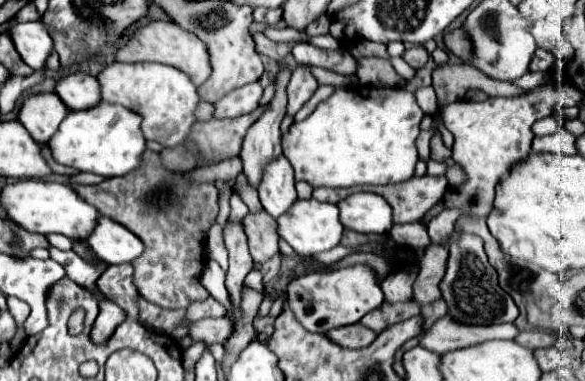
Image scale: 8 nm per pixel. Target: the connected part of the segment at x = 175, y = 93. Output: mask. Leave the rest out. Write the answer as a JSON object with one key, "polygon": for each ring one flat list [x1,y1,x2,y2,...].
{"polygon":[[114,62,100,72,98,82,102,88,104,102,122,104,142,116,142,130,146,140,156,140,166,148,184,146,198,158,198,166,202,168,212,166,212,162,200,154,198,144,190,138,190,130,196,124,196,108,200,98,198,98,198,86,194,86,194,82,186,78,184,72,166,64]]}

